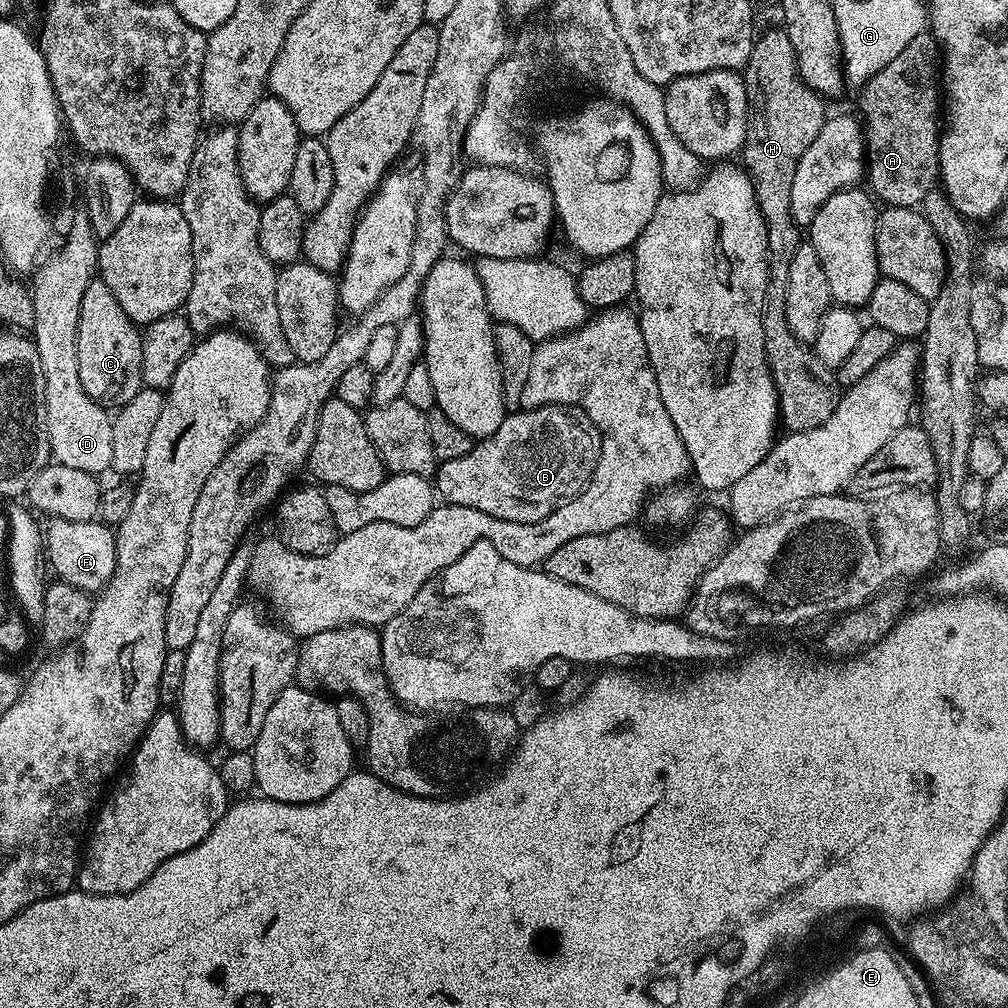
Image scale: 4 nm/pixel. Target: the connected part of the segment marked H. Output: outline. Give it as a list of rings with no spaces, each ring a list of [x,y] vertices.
[[[780,26],[768,28],[761,36],[759,33],[755,37],[752,53],[742,69],[742,75],[748,95],[748,129],[742,149],[742,164],[752,180],[760,213],[768,225],[768,264],[788,264],[788,256],[794,256],[802,243],[801,225],[794,222],[794,214],[790,210],[790,190],[794,186],[798,162],[802,154],[806,154],[806,146],[818,138],[818,130],[824,125],[825,101],[801,78],[794,46],[790,46],[790,38]]]

